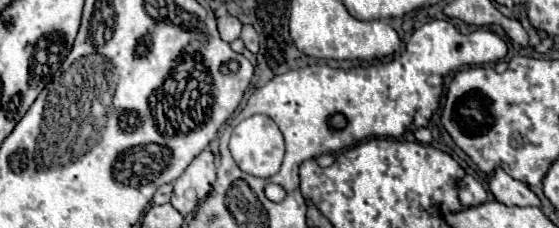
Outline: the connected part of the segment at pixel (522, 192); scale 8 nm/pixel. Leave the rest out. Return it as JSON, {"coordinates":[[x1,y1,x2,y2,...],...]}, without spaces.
{"coordinates":[[502,168,496,170,494,178,490,178,490,190,496,200,512,206,538,206,542,208,540,198,520,180,514,180,510,174,506,174]]}

